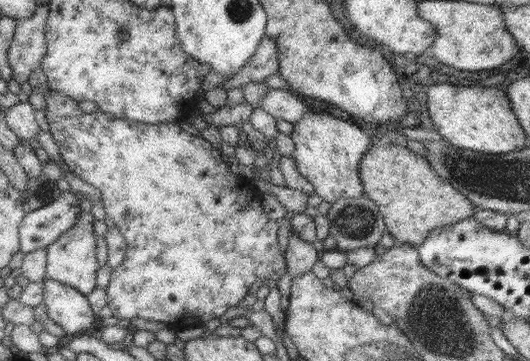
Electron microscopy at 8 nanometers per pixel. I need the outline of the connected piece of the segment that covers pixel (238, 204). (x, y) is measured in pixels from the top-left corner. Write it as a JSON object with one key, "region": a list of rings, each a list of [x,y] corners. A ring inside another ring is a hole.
{"region":[[[45,84],[43,85],[45,92],[43,97],[46,100],[47,108],[45,115],[50,127],[50,133],[56,139],[56,143],[60,147],[60,154],[64,163],[69,170],[79,176],[83,181],[91,183],[93,187],[99,189],[102,195],[103,207],[106,215],[113,219],[116,229],[124,236],[126,242],[126,254],[116,268],[112,269],[111,281],[107,288],[107,305],[112,309],[112,315],[119,319],[135,319],[141,317],[149,321],[162,321],[163,323],[189,323],[189,325],[203,326],[209,319],[220,317],[229,309],[229,307],[237,307],[241,303],[241,299],[249,293],[249,287],[262,279],[264,283],[268,283],[270,287],[279,287],[279,280],[286,269],[285,255],[279,251],[277,231],[280,224],[265,215],[262,208],[262,192],[254,184],[253,179],[247,179],[237,175],[229,169],[230,164],[223,160],[223,155],[213,147],[213,145],[205,140],[201,135],[195,136],[185,132],[175,122],[165,122],[160,124],[148,124],[130,119],[123,119],[103,113],[96,110],[92,113],[85,113],[78,108],[78,103],[73,99],[67,98],[65,95],[57,94]]]}

